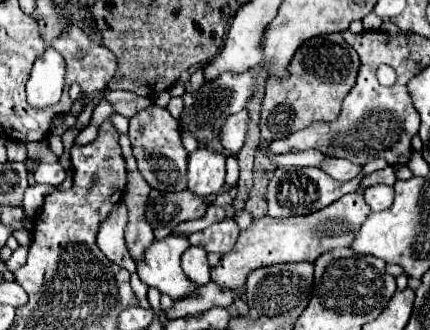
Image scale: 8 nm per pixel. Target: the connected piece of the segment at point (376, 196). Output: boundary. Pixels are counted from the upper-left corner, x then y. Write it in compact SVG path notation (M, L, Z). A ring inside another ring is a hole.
M372 185L364 189L364 199L372 211L384 211L392 205L394 189L388 185Z

